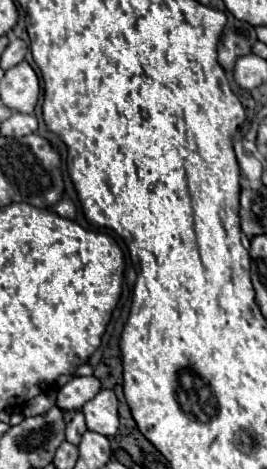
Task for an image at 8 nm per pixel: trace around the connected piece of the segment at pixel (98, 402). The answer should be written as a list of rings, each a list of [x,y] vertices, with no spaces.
[[[104,389],[94,399],[90,399],[82,413],[86,417],[88,431],[100,431],[100,435],[112,437],[118,431],[118,399],[114,391]]]

